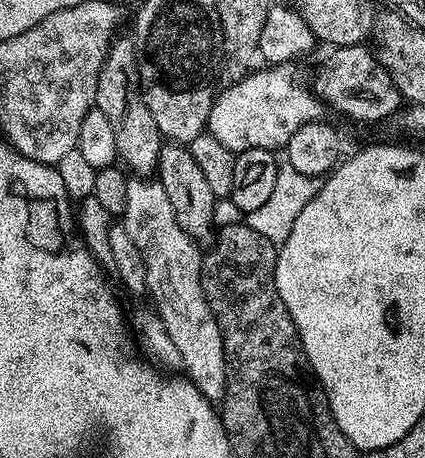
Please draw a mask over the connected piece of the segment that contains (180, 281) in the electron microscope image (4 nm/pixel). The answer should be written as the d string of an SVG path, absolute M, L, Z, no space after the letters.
M149 177L130 178L123 226L127 229L127 237L131 237L139 253L143 253L145 290L157 306L155 314L167 329L167 337L171 337L175 349L179 349L184 374L205 399L224 399L225 350L221 330L211 313L211 305L207 305L201 284L203 251L197 248L200 246L194 239L183 233L179 221L175 221L175 209L171 209L171 201L167 193L163 193L161 183Z

